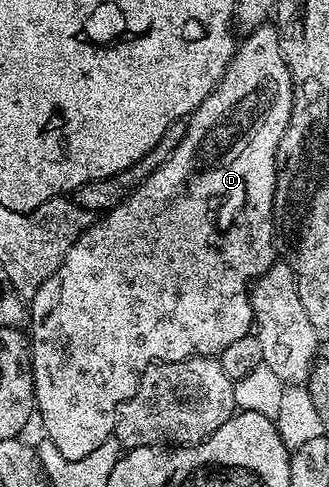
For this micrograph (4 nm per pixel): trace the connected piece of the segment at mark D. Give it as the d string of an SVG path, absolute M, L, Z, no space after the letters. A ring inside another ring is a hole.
M265 25L250 34L243 36L239 40L236 52L232 54L230 65L226 69L226 73L218 81L218 85L206 97L206 101L202 101L202 105L198 105L188 119L188 128L186 129L186 137L182 137L182 145L178 145L178 149L174 149L174 153L170 153L170 157L165 161L153 175L143 183L130 197L126 197L126 201L122 201L122 205L118 205L112 211L103 212L93 222L92 226L86 228L82 233L82 237L78 237L78 241L74 241L74 245L70 245L70 253L66 253L66 257L62 261L62 265L58 265L58 269L54 274L46 280L38 289L38 293L30 300L30 328L32 327L32 339L30 335L30 370L32 373L32 388L36 391L36 411L38 412L38 423L44 426L43 434L54 445L58 445L58 451L70 461L78 461L82 457L87 457L89 453L94 453L94 449L98 449L98 445L102 445L102 441L113 438L114 421L116 420L116 409L120 404L126 402L130 397L134 397L134 393L138 389L140 379L144 375L150 363L173 363L174 361L182 361L183 359L192 359L196 355L206 355L209 357L219 356L219 351L224 351L227 347L235 345L239 339L249 338L250 332L254 327L252 317L252 300L250 298L250 288L262 273L266 273L266 269L271 267L277 258L276 247L272 244L272 227L274 231L274 204L276 203L276 188L278 186L278 168L276 166L276 154L278 153L278 141L282 141L282 133L286 133L286 125L290 121L290 113L292 112L292 74L288 68L287 61L284 60L284 54L280 48L280 33L275 26Z

